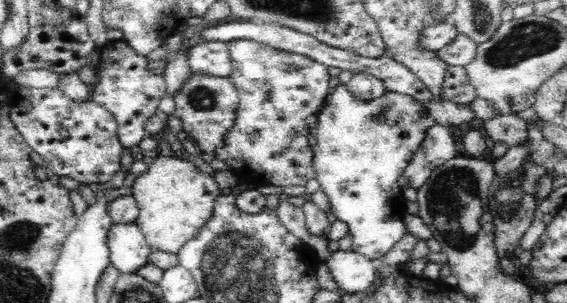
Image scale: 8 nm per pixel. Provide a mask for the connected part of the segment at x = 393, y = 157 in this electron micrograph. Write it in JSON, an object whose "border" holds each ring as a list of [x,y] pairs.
{"border":[[[337,85],[333,89],[333,93],[329,95],[324,103],[322,109],[316,115],[317,116],[317,129],[315,129],[315,138],[317,139],[317,145],[314,146],[314,171],[316,172],[316,179],[320,183],[320,189],[328,196],[330,201],[330,210],[328,213],[331,215],[332,220],[341,220],[349,226],[349,234],[353,236],[352,250],[355,253],[368,257],[371,260],[378,260],[380,257],[387,255],[397,242],[401,241],[401,237],[406,235],[405,225],[402,222],[403,217],[406,215],[405,203],[407,200],[403,196],[402,187],[397,184],[397,179],[404,174],[405,169],[409,166],[410,160],[417,152],[417,149],[421,148],[423,140],[428,135],[428,130],[436,124],[434,118],[430,115],[429,109],[424,107],[423,104],[416,101],[413,97],[402,95],[401,93],[392,93],[391,91],[385,92],[381,97],[377,99],[371,99],[371,101],[362,101],[352,95],[352,92],[347,89],[346,85]]]}

